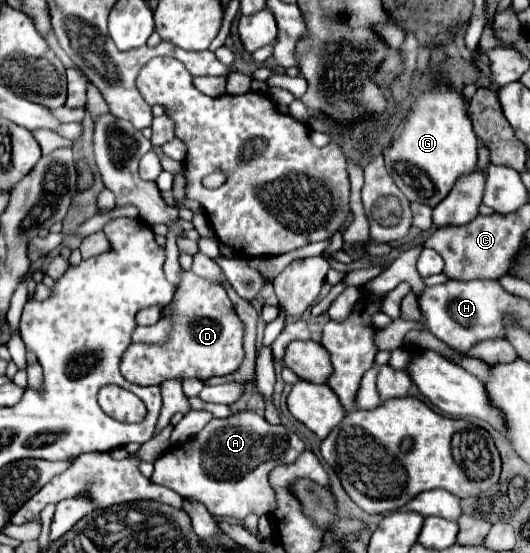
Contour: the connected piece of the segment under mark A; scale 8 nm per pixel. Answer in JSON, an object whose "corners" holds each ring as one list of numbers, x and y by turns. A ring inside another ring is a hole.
{"corners":[[236,413,226,419,212,419,194,439,184,445,170,447,166,453,162,453,154,461,152,481,176,491,182,497,198,499,213,516,234,517,243,521,250,513,274,513,276,495,268,483,268,475,278,465,294,463,304,451,306,445,302,443,302,439,284,425,270,425,264,417,258,417,256,413]]}

